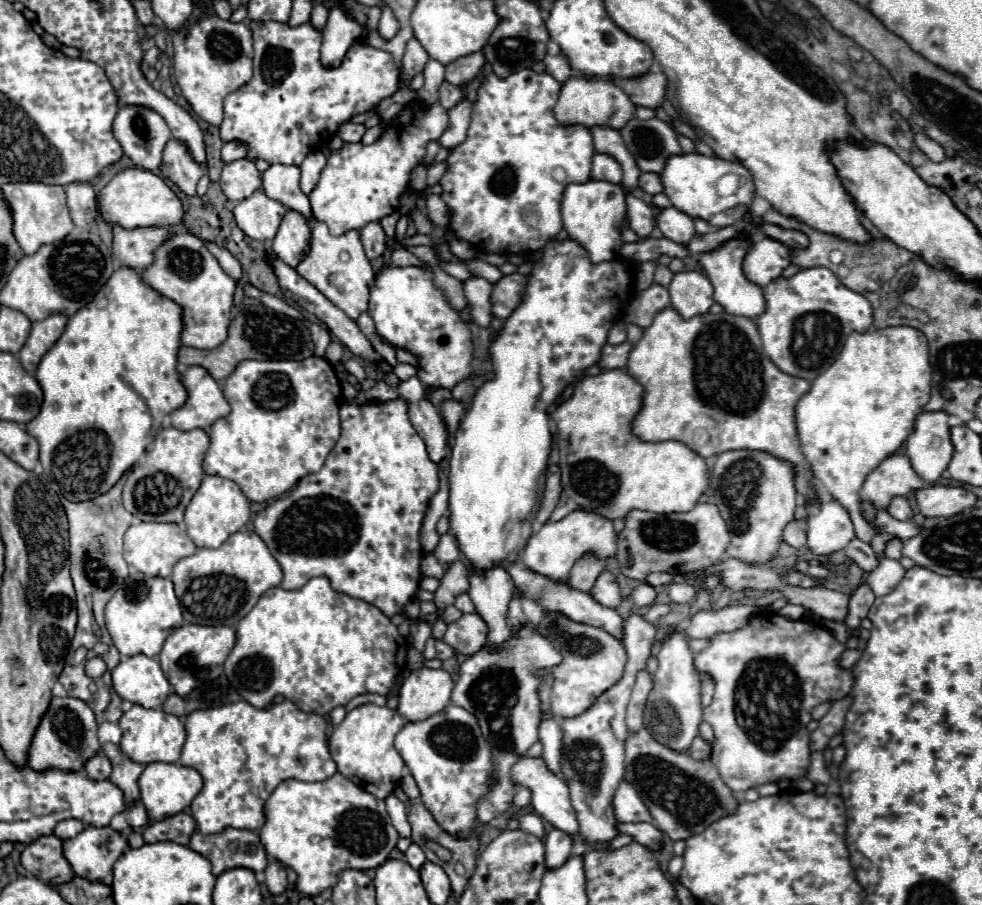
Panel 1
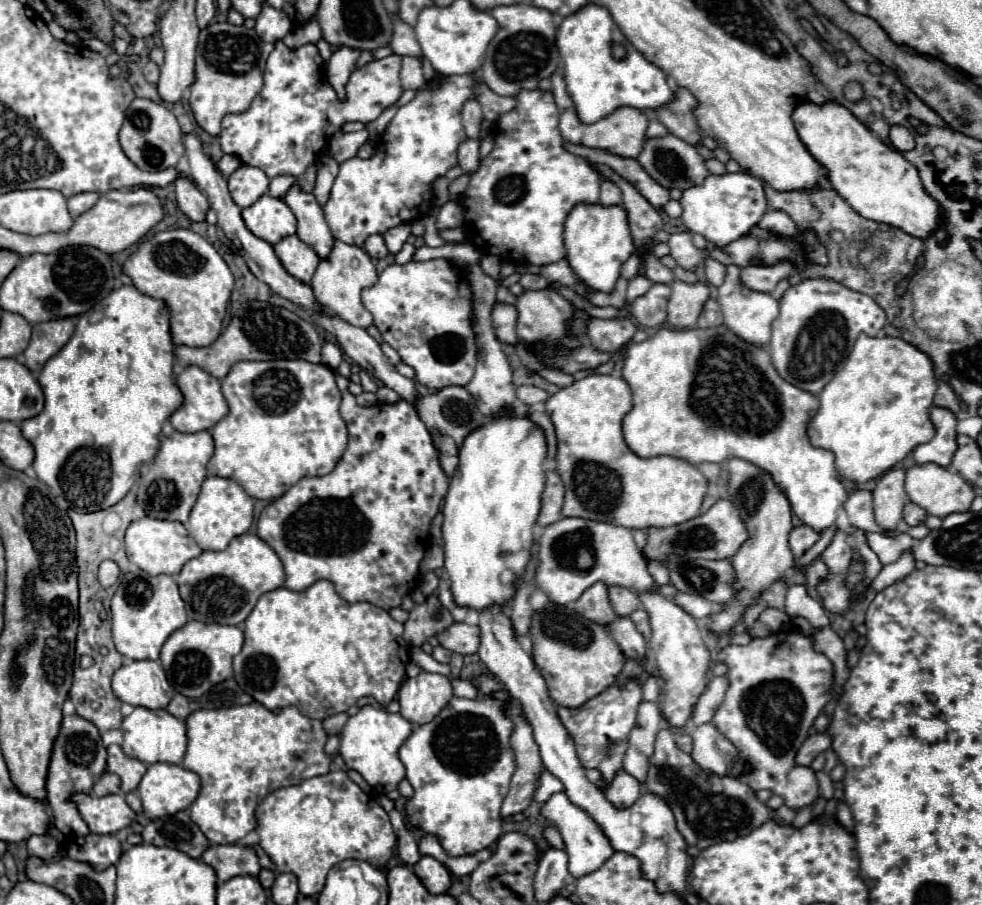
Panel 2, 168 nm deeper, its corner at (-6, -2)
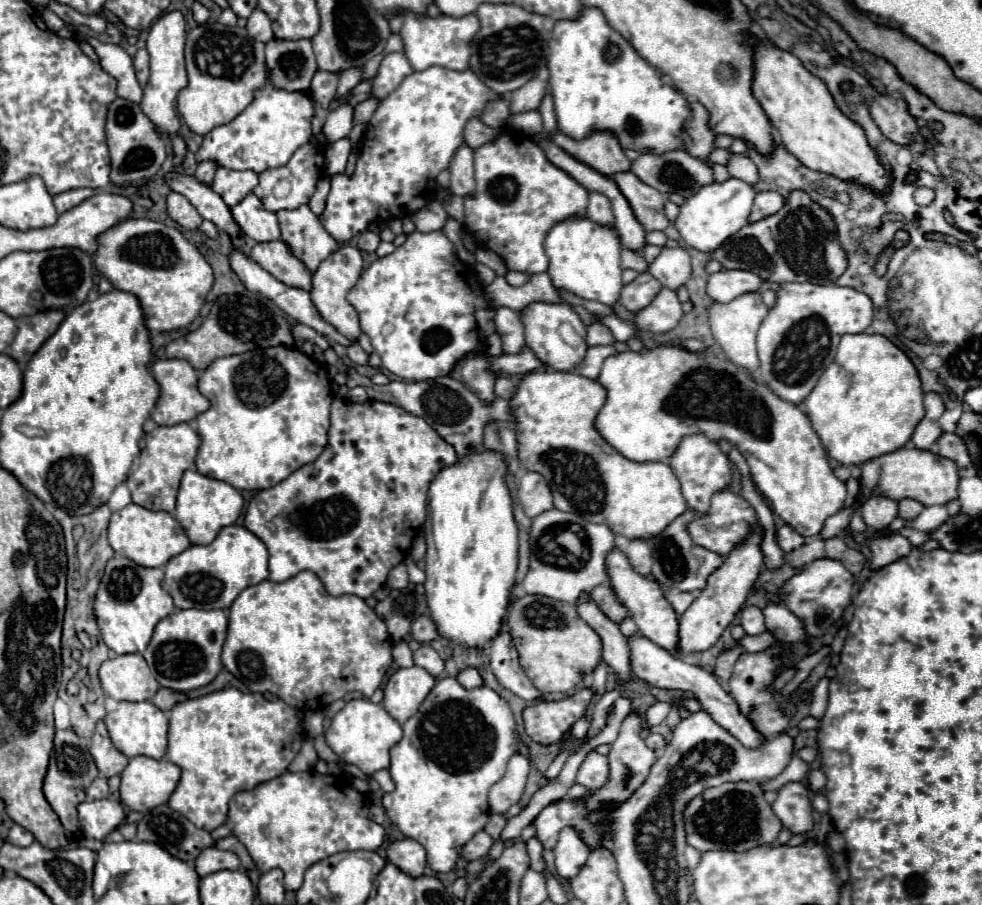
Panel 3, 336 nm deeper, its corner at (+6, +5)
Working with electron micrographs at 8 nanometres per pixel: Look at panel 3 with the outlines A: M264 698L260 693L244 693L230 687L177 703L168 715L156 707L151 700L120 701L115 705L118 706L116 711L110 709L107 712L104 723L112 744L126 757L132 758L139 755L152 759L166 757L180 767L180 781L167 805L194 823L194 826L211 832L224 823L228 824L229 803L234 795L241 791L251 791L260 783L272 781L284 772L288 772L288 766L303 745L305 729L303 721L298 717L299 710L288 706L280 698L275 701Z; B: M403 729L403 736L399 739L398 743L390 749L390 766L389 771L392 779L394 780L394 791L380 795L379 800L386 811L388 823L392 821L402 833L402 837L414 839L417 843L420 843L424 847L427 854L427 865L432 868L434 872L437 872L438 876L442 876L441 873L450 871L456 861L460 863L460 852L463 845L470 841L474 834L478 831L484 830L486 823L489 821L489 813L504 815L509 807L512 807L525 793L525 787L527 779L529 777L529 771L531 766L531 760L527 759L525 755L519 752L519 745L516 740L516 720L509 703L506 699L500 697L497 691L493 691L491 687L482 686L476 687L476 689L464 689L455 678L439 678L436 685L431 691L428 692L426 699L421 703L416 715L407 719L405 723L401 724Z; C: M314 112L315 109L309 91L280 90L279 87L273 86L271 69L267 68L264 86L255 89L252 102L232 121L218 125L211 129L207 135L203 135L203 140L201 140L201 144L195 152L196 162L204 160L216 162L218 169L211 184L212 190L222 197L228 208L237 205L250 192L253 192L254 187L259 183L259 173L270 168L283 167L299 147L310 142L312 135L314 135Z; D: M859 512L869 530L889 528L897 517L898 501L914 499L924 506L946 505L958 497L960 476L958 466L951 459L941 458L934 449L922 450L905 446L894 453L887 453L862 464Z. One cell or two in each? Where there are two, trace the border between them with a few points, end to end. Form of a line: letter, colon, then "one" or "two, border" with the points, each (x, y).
A: two, border (168, 715), (167, 736), (166, 756)
B: two, border (518, 752), (507, 762), (504, 773), (487, 792), (486, 799), (490, 812)
C: two, border (218, 166), (254, 170), (258, 174)
D: two, border (862, 500), (875, 493), (883, 493), (897, 502)

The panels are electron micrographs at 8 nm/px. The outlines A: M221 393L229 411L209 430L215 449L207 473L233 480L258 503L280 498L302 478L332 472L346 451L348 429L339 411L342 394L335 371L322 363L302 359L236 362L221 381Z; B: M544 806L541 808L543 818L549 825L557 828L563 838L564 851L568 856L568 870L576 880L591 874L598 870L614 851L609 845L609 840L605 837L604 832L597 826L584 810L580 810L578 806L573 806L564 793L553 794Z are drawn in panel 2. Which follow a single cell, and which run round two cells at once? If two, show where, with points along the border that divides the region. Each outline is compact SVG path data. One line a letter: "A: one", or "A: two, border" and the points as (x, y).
A: one
B: one

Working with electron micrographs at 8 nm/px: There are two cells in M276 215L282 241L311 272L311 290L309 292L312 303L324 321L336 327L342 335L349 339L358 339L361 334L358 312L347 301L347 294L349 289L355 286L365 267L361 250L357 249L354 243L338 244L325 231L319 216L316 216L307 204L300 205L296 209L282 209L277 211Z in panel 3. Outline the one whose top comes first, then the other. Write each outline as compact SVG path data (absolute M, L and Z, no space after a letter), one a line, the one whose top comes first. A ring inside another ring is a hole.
M307 204L300 205L296 209L282 209L276 213L281 238L293 255L300 259L308 271L314 272L338 250L337 243L322 227L319 216L316 216Z
M354 243L339 244L338 250L326 258L316 271L311 272L310 297L316 309L322 315L324 321L336 327L342 335L349 339L358 339L361 334L361 327L358 312L347 301L347 294L350 288L355 286L356 281L363 272L365 262L361 250L357 249Z

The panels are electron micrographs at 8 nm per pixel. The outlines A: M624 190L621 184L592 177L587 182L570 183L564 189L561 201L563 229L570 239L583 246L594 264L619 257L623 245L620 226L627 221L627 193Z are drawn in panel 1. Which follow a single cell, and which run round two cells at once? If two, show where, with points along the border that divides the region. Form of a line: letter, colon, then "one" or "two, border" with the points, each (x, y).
A: one

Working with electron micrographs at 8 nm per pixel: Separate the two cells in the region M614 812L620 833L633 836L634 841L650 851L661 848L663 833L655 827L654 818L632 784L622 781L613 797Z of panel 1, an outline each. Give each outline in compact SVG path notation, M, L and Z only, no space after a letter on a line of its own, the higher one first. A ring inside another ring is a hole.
M622 781L613 797L614 812L617 822L624 824L655 823L648 807L632 784Z
M618 823L618 830L620 833L633 836L635 842L647 846L650 851L657 851L661 848L663 833L653 823Z

